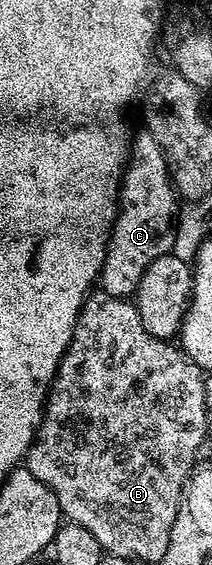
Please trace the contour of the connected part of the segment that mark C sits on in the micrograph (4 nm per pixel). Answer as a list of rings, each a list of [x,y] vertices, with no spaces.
[[[140,131],[135,139],[133,136],[132,150],[120,180],[118,213],[108,232],[100,276],[101,290],[117,299],[133,296],[140,277],[144,277],[144,269],[148,269],[156,257],[173,252],[174,228],[180,214],[180,196],[171,184],[165,154],[150,131]]]

